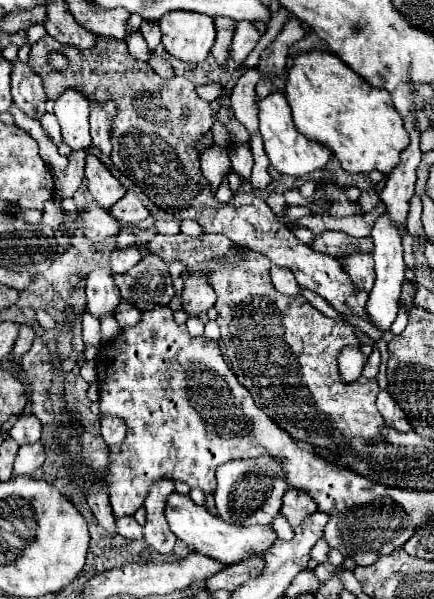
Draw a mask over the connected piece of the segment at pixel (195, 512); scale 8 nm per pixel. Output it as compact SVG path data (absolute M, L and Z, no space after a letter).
M172 492L168 496L164 514L166 514L168 526L176 534L176 538L180 538L184 544L194 548L196 552L214 556L216 560L222 560L226 564L236 564L238 560L248 560L252 556L264 556L264 552L276 542L276 532L270 526L234 528L230 524L222 524L222 520L218 520L218 516L212 516L204 506L194 504L190 500L190 496L182 496L178 492Z

